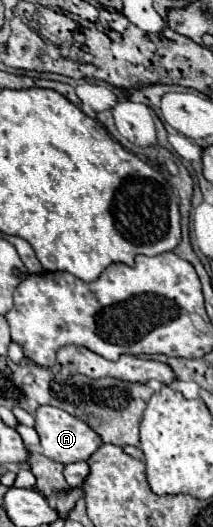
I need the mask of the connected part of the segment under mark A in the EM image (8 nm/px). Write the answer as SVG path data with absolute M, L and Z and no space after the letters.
M43 405L43 407L37 409L37 413L35 413L35 431L39 433L39 439L41 439L41 449L43 449L41 453L47 459L63 463L63 465L75 463L75 461L87 461L101 447L99 435L89 425L85 425L77 417L69 415L67 411L51 407L51 405Z

